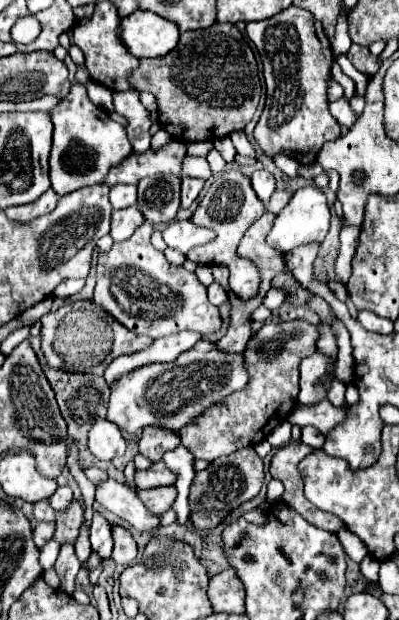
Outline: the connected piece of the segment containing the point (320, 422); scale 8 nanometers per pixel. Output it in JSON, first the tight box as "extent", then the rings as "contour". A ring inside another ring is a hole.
{"extent":[288,399,346,435],"contour":[[[328,399],[320,401],[314,407],[296,405],[292,409],[292,413],[288,415],[288,421],[292,425],[298,425],[298,427],[312,425],[322,435],[328,435],[334,427],[338,427],[342,421],[346,421],[346,405],[344,407],[334,407]]]}

